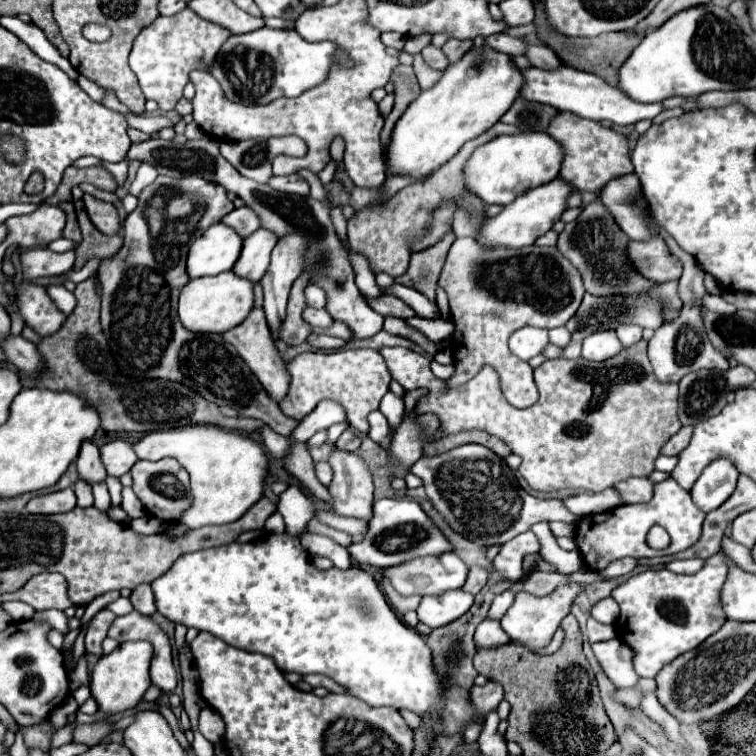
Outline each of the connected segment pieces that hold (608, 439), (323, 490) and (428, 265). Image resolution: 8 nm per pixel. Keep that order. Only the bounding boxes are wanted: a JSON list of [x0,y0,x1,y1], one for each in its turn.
[[381,339,681,493],[285,445,329,503],[395,233,455,301]]

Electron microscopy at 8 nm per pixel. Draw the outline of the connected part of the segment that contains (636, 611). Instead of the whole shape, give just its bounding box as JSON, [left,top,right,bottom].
[611,553,734,677]

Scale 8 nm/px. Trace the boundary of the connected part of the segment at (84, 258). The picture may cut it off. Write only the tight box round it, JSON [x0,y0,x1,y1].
[73,187,123,269]

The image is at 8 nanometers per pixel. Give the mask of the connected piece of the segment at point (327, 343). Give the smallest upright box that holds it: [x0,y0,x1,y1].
[307,335,345,351]

